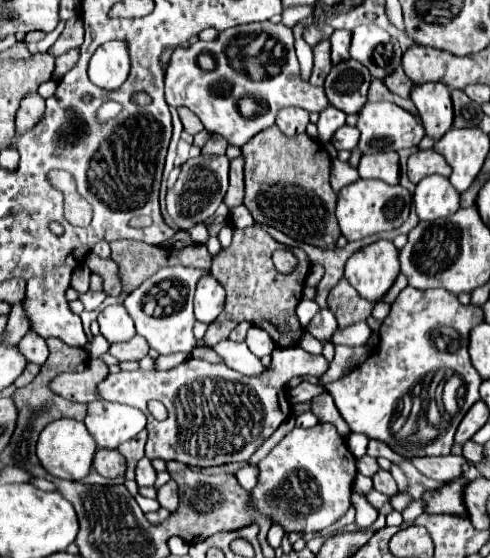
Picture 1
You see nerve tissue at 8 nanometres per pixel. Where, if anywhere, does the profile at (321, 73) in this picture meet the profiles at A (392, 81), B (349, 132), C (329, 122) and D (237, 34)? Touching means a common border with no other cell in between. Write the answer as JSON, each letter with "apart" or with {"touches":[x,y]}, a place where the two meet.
{"A":"apart","B":"apart","C":"apart","D":{"touches":[315,85]}}

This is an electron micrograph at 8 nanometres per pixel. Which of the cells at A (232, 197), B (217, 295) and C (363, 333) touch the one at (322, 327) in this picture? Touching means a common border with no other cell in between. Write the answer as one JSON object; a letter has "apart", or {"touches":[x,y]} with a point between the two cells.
{"A":"apart","B":"apart","C":{"touches":[332,334]}}

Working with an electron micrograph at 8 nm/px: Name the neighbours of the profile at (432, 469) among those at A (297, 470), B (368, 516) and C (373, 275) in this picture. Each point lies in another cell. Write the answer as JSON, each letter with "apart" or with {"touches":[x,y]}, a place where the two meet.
{"A":"apart","B":"apart","C":"apart"}

